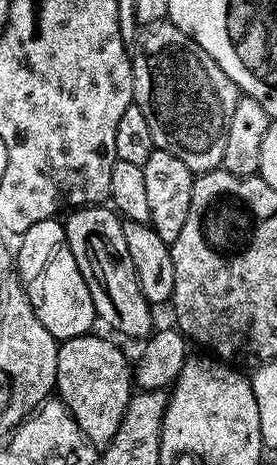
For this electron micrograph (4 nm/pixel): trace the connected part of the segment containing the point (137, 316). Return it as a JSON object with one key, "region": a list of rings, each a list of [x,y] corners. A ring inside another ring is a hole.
{"region":[[[105,204],[82,206],[69,216],[63,222],[65,235],[71,256],[75,256],[75,264],[79,264],[83,280],[87,280],[98,319],[129,338],[148,339],[155,329],[154,311],[137,283],[135,264],[131,264],[131,252],[127,252],[127,240],[123,240],[122,219]]]}

